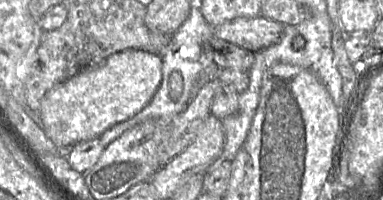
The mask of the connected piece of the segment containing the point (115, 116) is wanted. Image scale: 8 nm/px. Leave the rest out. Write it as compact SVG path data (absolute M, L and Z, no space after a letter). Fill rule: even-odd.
M138 49L114 53L100 65L51 88L39 108L40 127L60 150L68 150L139 113L154 96L161 79L160 55Z

